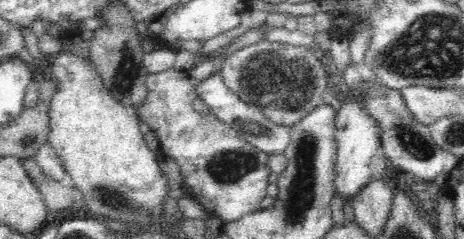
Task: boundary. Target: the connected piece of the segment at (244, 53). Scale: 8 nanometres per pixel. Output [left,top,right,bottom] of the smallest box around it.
[218,40,328,126]

